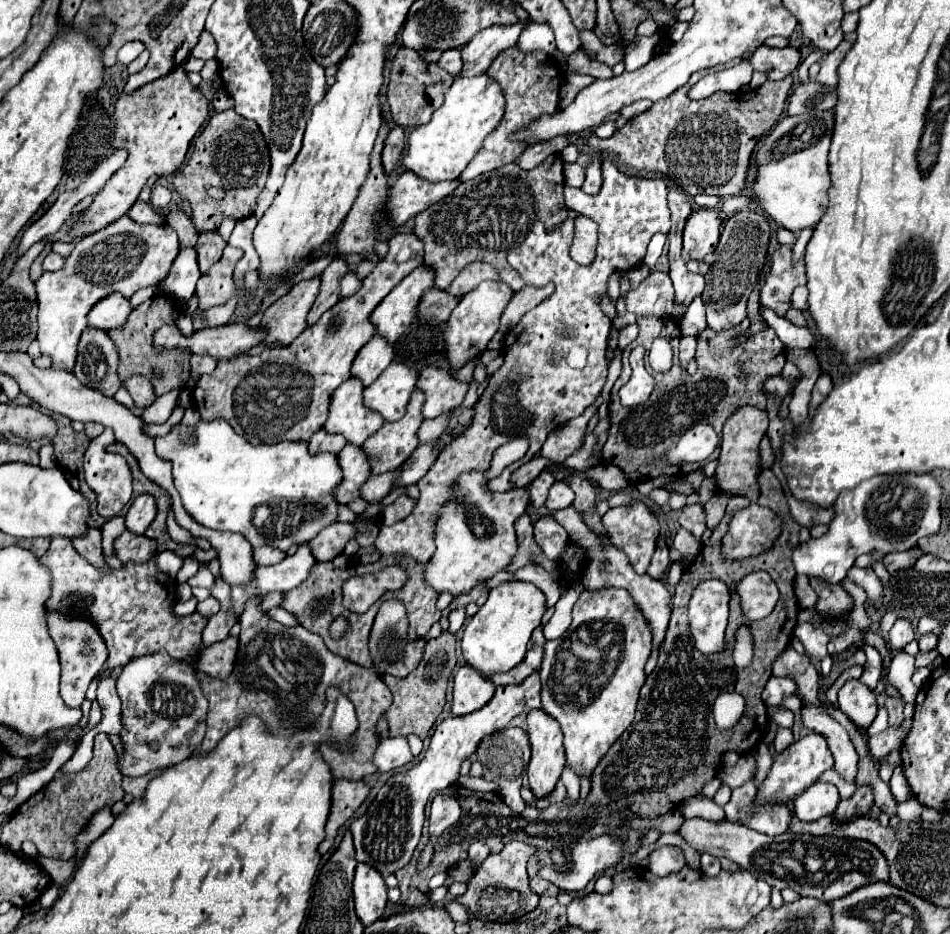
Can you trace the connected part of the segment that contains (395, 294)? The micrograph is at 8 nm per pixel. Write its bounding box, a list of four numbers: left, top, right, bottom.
[371,266,433,344]

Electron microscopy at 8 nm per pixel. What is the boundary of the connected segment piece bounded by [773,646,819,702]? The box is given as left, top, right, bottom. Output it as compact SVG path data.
M791 646L785 648L773 662L773 676L793 678L801 700L819 702L819 672L805 654L797 654Z

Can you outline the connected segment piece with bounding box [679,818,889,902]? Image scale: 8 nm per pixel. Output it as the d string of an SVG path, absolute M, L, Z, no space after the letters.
M703 818L685 820L679 834L699 852L707 852L711 856L725 856L749 870L755 878L765 880L779 890L791 888L801 896L813 896L825 902L847 896L849 892L873 884L873 882L889 882L889 866L883 854L865 840L849 840L849 838L831 838L831 836L801 836L801 834L779 834L767 836L753 832L743 824L733 822L707 822Z

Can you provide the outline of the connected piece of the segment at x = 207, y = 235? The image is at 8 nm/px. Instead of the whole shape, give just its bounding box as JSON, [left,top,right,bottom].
[197,232,227,274]

